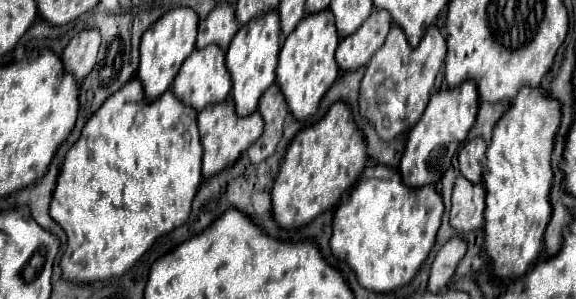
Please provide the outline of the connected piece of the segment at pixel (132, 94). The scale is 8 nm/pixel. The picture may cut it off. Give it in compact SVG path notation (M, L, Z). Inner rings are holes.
M133 77L121 91L113 93L85 123L81 139L67 151L53 191L49 215L67 233L67 247L61 257L63 279L93 283L121 277L143 257L157 237L183 225L203 181L201 157L203 147L197 131L197 111L183 105L173 91L165 91L165 95L153 103L145 103L141 81Z

